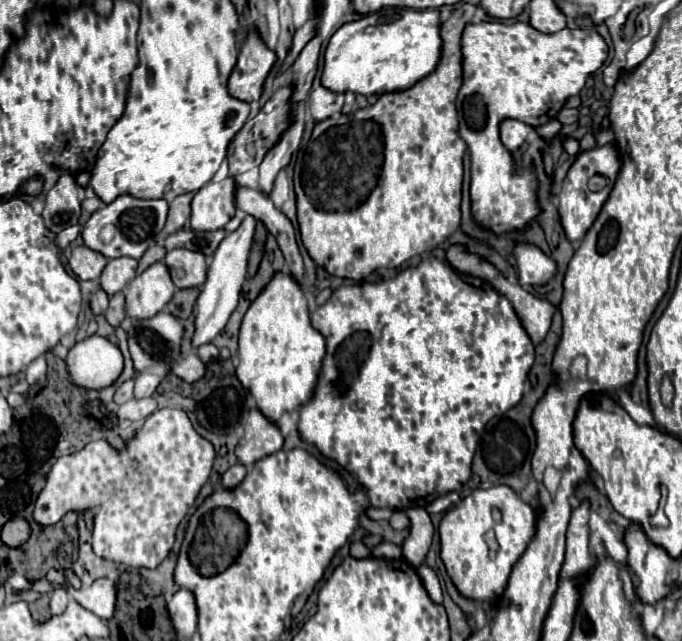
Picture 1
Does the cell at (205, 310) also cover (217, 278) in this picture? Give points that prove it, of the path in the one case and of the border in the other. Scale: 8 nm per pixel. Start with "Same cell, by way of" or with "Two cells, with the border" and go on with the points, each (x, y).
Same cell, by way of (211, 294)

